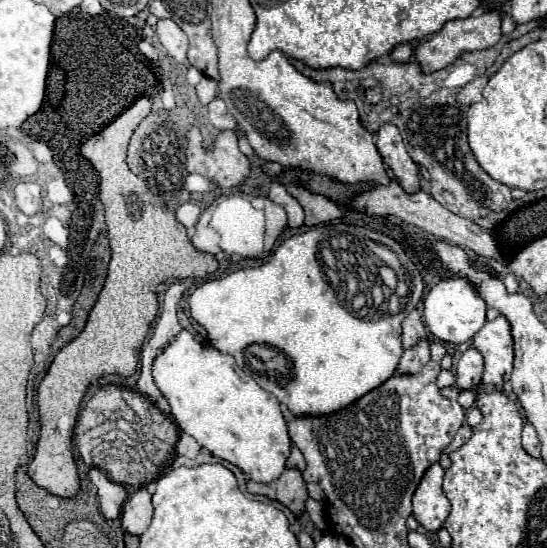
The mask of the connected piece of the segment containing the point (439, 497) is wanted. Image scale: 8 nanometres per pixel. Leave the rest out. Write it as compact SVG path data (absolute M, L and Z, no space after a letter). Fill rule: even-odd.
M432 464L424 474L414 494L414 518L428 530L438 532L450 514L450 502L442 492L444 470L440 464Z

